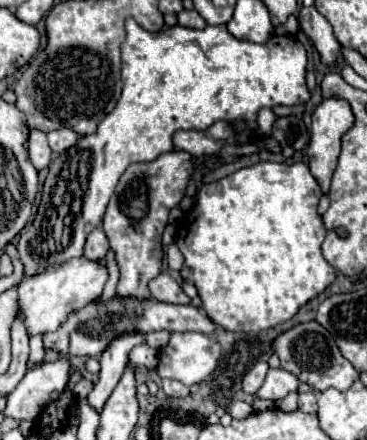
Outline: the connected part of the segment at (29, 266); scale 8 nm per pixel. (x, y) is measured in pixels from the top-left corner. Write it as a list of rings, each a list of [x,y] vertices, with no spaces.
[[[134,19],[126,21],[126,41],[122,43],[122,97],[118,99],[112,113],[100,121],[94,135],[82,137],[72,149],[58,155],[50,173],[44,181],[42,203],[38,213],[28,227],[20,233],[18,253],[24,263],[24,275],[40,273],[48,265],[56,265],[70,257],[80,257],[84,251],[86,235],[100,225],[106,205],[114,193],[116,181],[130,163],[154,161],[160,153],[172,151],[172,133],[178,129],[198,129],[204,131],[216,121],[226,121],[236,131],[256,129],[256,117],[262,107],[276,105],[302,105],[310,99],[306,87],[306,65],[308,55],[304,45],[290,35],[272,35],[266,43],[250,43],[236,39],[226,25],[206,25],[204,29],[188,27],[168,27],[158,33],[142,29]]]

